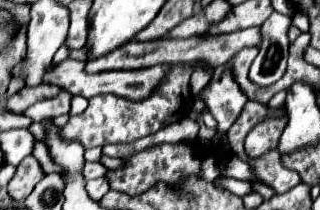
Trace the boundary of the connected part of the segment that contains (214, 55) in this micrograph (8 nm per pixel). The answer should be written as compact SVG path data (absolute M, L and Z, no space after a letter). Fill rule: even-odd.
M250 27L226 35L194 35L186 39L158 39L150 43L126 43L126 47L120 47L118 51L112 51L106 55L106 59L98 59L96 63L86 63L86 73L102 73L110 69L142 69L152 67L156 63L186 63L202 59L210 63L212 67L218 67L232 59L236 53L240 53L244 47L260 47L262 43L262 31L260 27Z

